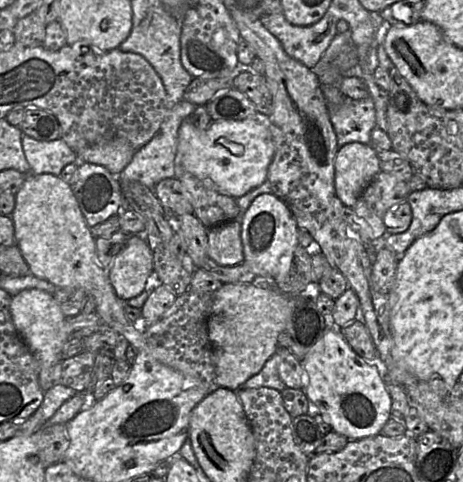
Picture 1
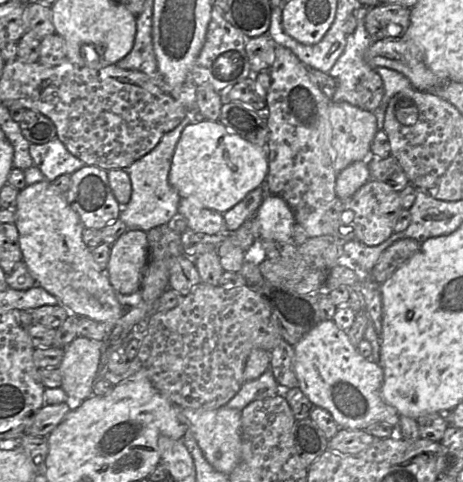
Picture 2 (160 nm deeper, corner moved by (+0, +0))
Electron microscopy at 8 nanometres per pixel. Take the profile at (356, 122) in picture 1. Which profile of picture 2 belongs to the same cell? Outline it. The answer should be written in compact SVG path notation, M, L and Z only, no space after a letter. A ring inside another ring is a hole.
M361 6L352 13L357 19L357 26L347 35L343 53L328 72L336 80L331 102L347 102L360 107L356 86L360 78L372 70L364 58L365 52L374 42L365 26L365 17L370 8Z

